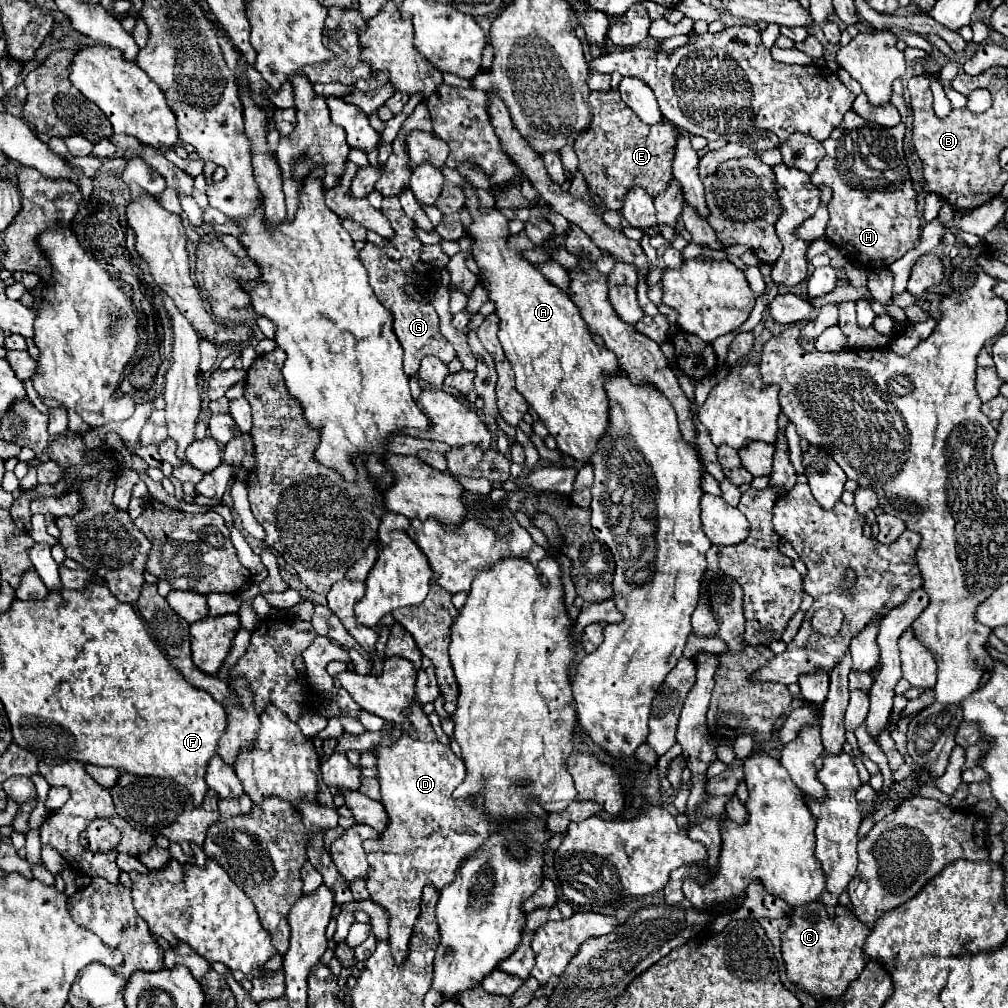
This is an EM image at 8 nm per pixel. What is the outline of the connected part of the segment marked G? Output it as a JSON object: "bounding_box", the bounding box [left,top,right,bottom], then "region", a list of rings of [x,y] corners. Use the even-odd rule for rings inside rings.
{"bounding_box":[359,197,455,377],"region":[[[385,197],[385,199],[383,199],[383,205],[381,205],[381,211],[383,211],[383,215],[391,221],[391,227],[395,229],[395,235],[391,237],[391,243],[393,243],[393,245],[397,247],[397,251],[401,253],[401,259],[399,259],[399,261],[389,259],[389,257],[383,255],[381,249],[375,247],[373,243],[365,243],[365,247],[359,251],[359,257],[361,257],[361,263],[365,265],[365,269],[367,269],[367,273],[369,273],[369,283],[371,283],[371,287],[373,287],[375,295],[379,297],[379,301],[381,301],[383,305],[387,305],[387,309],[389,309],[391,315],[393,315],[393,331],[395,331],[395,335],[397,335],[397,339],[399,339],[399,343],[401,343],[401,347],[403,347],[403,351],[405,351],[403,369],[405,369],[405,373],[407,373],[409,377],[413,377],[413,375],[417,375],[417,369],[419,369],[419,363],[421,363],[423,357],[435,355],[435,357],[439,357],[441,361],[451,363],[451,361],[455,359],[455,349],[453,349],[453,345],[443,337],[443,333],[441,333],[441,329],[439,329],[439,315],[437,315],[437,311],[433,309],[433,305],[431,305],[431,303],[421,305],[421,303],[409,299],[409,297],[405,295],[405,291],[403,291],[403,287],[405,287],[407,283],[411,283],[411,277],[407,277],[407,273],[413,273],[413,271],[415,271],[413,265],[419,261],[421,241],[419,241],[419,239],[415,237],[415,233],[413,233],[415,221],[411,221],[411,219],[403,213],[403,209],[401,209],[397,197]]]}

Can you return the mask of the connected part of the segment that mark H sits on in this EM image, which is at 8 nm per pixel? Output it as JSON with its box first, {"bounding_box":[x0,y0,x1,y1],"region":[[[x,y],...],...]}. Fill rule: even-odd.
{"bounding_box":[811,111,919,267],"region":[[[855,111],[845,113],[841,125],[823,141],[825,157],[811,175],[813,185],[827,185],[833,191],[827,203],[829,223],[825,235],[845,249],[849,261],[863,267],[887,267],[919,241],[917,193],[903,155],[905,125],[891,129],[869,123]]]}

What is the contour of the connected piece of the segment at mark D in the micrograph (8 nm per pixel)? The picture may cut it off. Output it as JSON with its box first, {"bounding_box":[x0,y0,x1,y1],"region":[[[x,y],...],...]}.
{"bounding_box":[365,701,491,963],"region":[[[417,701],[413,705],[413,712],[409,719],[416,732],[419,732],[417,739],[401,735],[397,745],[389,747],[391,739],[389,733],[385,733],[381,745],[377,747],[377,771],[379,771],[377,779],[381,783],[381,803],[389,813],[389,825],[381,833],[375,851],[373,851],[373,841],[365,843],[365,849],[369,851],[367,889],[371,893],[371,899],[377,905],[381,905],[389,915],[389,945],[391,945],[393,959],[397,963],[405,961],[405,957],[409,955],[409,937],[421,911],[419,905],[421,905],[423,887],[433,885],[435,889],[443,889],[445,885],[453,883],[453,877],[461,867],[461,863],[467,859],[467,855],[475,853],[483,845],[483,841],[491,835],[489,821],[485,821],[485,813],[479,797],[473,797],[469,801],[455,801],[451,797],[455,787],[465,779],[465,765],[453,755],[453,751],[447,745],[441,745],[437,741],[429,725],[429,719]]]}

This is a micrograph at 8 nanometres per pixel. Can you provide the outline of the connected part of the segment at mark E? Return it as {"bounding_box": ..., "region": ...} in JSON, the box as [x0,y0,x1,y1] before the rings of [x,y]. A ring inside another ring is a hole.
{"bounding_box":[575,91,677,209],"region":[[[617,91],[591,93],[591,129],[575,141],[575,153],[579,157],[579,171],[585,177],[587,187],[601,197],[607,209],[621,209],[623,197],[631,187],[643,187],[651,197],[657,197],[669,187],[673,179],[673,145],[677,129],[663,121],[657,125],[645,125],[637,115],[621,101]]]}

